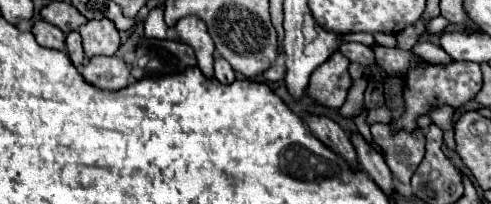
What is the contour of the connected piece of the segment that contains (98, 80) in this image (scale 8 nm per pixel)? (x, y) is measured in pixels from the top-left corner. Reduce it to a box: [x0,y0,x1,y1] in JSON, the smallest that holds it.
[78,56,130,90]

